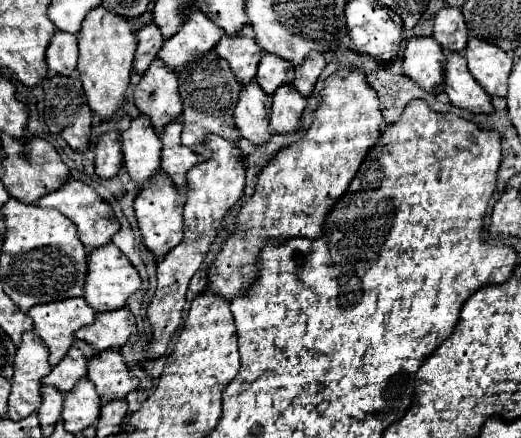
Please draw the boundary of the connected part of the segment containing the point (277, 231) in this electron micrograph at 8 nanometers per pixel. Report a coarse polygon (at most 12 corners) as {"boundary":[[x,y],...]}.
{"boundary":[[357,68],[323,82],[209,268],[227,300],[265,238],[321,236],[383,116]]}

